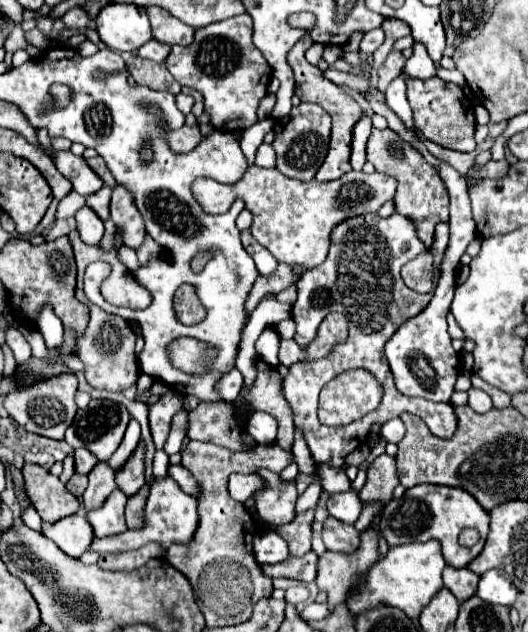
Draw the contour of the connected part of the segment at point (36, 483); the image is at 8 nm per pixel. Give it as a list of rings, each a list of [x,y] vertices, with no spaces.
[[[26,463],[22,473],[28,499],[42,521],[56,523],[58,519],[64,519],[66,515],[74,515],[78,511],[80,501],[66,489],[66,485],[60,483],[58,477],[32,463]]]

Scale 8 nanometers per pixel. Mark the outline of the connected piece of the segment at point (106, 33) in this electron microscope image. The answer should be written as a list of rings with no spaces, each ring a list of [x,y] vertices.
[[[108,3],[100,9],[96,21],[100,39],[116,51],[136,51],[152,39],[146,9],[132,3]]]

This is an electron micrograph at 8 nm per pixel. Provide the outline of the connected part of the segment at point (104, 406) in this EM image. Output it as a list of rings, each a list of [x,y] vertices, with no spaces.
[[[92,399],[86,409],[78,409],[72,425],[66,431],[66,443],[74,449],[86,447],[100,461],[106,461],[118,449],[128,421],[130,421],[130,413],[122,403],[114,403],[114,401],[108,401],[108,399]]]

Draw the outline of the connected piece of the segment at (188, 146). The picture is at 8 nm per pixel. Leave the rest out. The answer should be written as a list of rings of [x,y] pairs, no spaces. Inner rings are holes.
[[[180,127],[180,129],[170,129],[166,133],[166,143],[174,153],[190,153],[198,143],[202,141],[202,135],[198,127]]]

